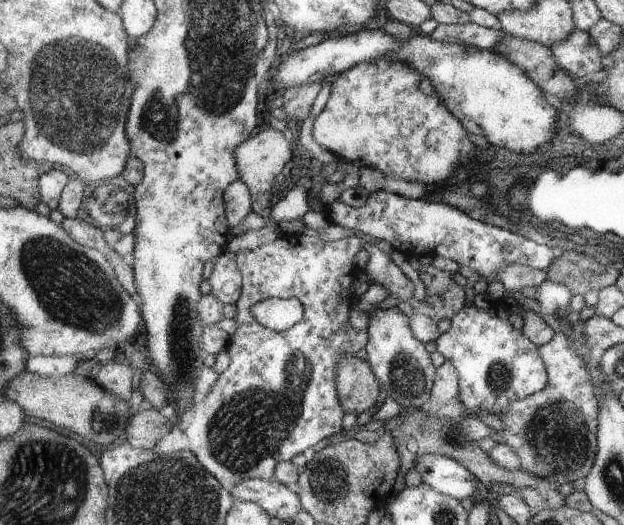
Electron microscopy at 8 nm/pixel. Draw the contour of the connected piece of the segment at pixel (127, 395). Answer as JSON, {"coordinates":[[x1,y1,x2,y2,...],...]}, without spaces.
{"coordinates":[[107,362,98,372,95,381,105,390,127,402,133,397,135,370,127,365]]}

